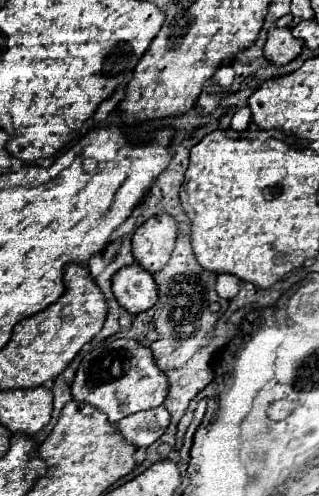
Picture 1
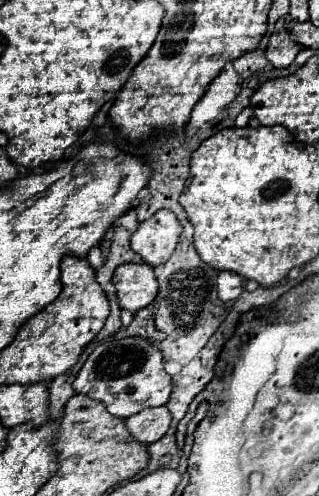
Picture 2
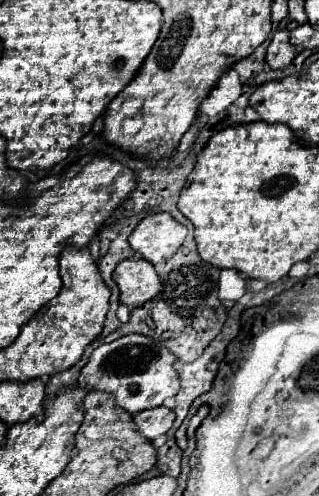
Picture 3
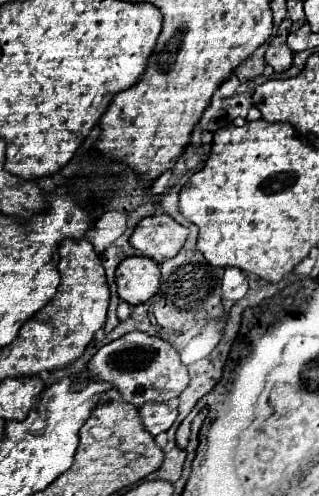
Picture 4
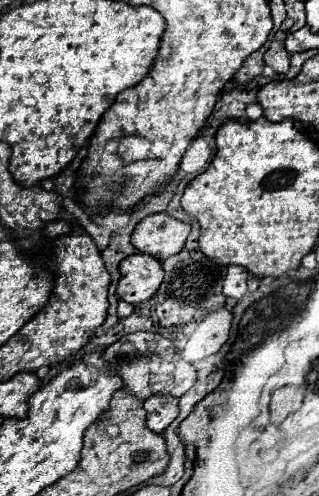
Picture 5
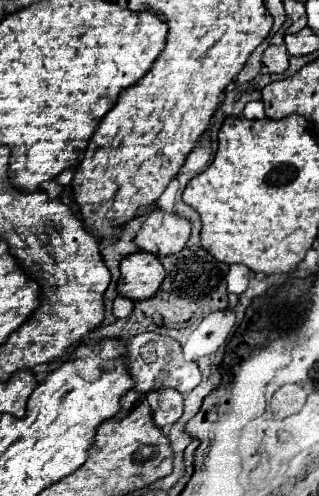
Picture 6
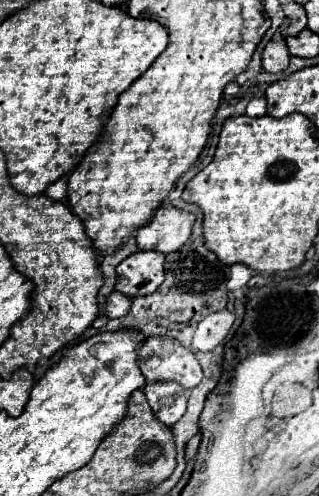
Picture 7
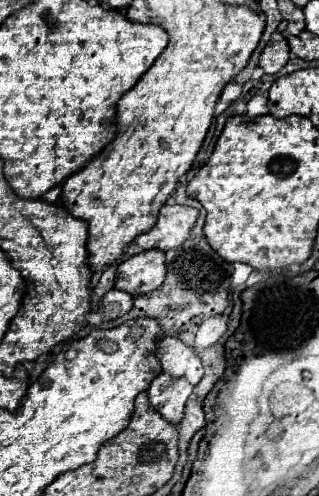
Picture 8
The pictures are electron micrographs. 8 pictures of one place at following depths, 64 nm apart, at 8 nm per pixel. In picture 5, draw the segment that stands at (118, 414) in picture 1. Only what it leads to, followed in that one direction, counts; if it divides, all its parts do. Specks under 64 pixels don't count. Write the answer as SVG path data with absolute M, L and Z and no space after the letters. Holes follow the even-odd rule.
M134 332L124 336L122 340L106 348L104 358L122 376L126 390L138 396L140 400L146 400L154 394L172 394L180 398L194 386L198 376L196 368L180 356L176 344L154 332Z

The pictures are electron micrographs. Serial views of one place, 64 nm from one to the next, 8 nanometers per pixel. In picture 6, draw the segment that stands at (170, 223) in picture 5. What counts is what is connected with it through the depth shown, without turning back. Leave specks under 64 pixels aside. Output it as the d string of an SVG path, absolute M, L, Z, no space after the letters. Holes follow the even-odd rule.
M154 210L136 234L136 246L160 258L180 252L190 238L190 220L174 212Z

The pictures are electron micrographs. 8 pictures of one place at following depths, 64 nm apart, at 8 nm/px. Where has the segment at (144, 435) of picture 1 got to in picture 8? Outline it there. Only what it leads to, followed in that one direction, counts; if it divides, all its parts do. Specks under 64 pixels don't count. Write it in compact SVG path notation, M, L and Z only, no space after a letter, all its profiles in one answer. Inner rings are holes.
M160 374L152 380L148 398L150 404L172 424L178 424L184 416L184 406L188 396L192 394L194 386L188 384L184 378L174 378L170 374Z

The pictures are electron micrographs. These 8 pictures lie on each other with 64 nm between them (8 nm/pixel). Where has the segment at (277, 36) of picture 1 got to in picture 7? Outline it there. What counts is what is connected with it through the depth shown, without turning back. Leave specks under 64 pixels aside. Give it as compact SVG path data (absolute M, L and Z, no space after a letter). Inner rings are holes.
M268 42L262 52L262 68L264 72L282 72L288 68L288 46L286 42Z

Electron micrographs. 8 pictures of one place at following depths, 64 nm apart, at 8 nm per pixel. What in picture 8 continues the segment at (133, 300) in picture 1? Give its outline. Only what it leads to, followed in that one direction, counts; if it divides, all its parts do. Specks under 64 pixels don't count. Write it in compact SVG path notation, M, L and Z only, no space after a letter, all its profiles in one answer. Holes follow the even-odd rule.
M144 250L130 256L116 268L116 288L132 296L156 290L166 276L166 260L162 250Z

